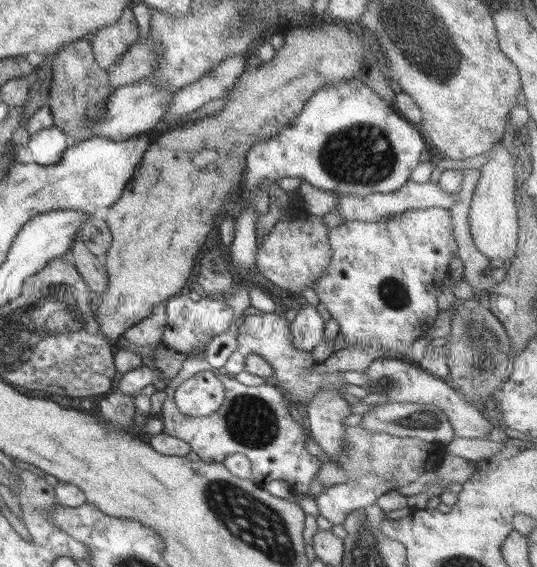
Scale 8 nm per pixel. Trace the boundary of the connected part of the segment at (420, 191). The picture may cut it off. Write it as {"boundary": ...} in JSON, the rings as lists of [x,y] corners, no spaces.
{"boundary":[[[412,180],[407,181],[401,190],[395,193],[371,193],[365,197],[345,195],[336,195],[337,203],[339,206],[331,212],[335,212],[343,216],[346,220],[364,221],[364,222],[377,222],[383,221],[389,217],[405,213],[409,210],[429,209],[430,207],[441,207],[443,209],[453,208],[457,194],[449,195],[441,189],[438,183],[415,183]]]}

